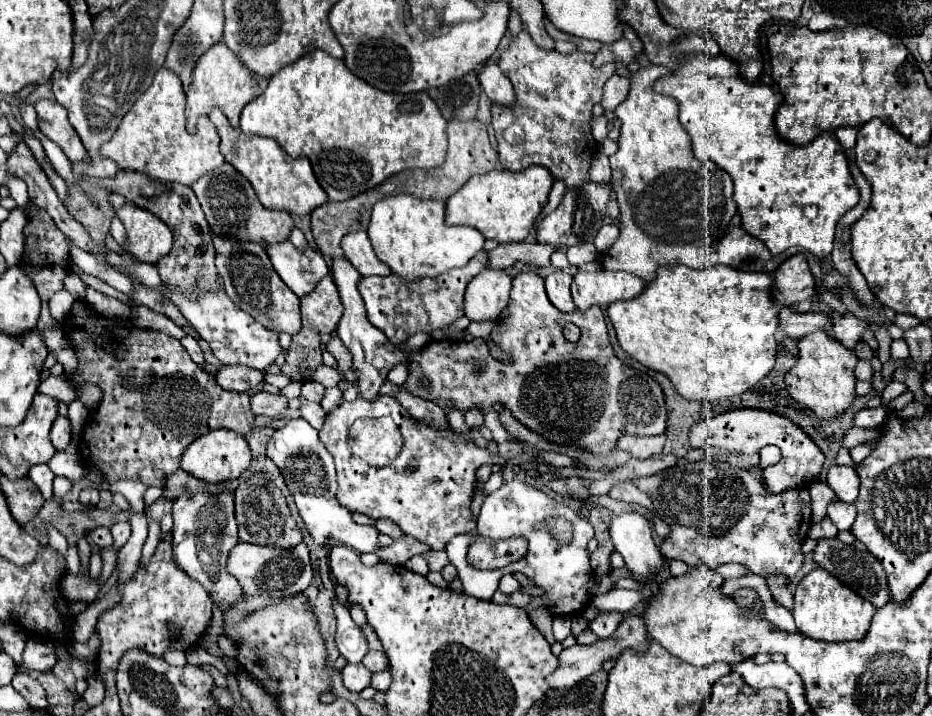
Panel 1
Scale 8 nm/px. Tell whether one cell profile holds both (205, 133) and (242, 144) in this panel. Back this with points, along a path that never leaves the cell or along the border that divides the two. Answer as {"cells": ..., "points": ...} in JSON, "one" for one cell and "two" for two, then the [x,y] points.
{"cells":"two","points":[[209,116],[210,121],[215,125],[216,131],[220,136],[221,141],[219,148],[222,152],[222,155],[224,156],[224,159],[227,162]]}

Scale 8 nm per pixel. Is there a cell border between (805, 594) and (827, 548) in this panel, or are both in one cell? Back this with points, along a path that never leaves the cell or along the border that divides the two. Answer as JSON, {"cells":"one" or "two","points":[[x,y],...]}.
{"cells":"two","points":[[817,566],[826,569],[828,573],[837,577],[844,585],[853,589],[876,608]]}

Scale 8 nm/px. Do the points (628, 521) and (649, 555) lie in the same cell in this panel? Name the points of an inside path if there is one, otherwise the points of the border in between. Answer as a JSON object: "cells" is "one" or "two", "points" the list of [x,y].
{"cells":"one","points":[[634,541]]}

